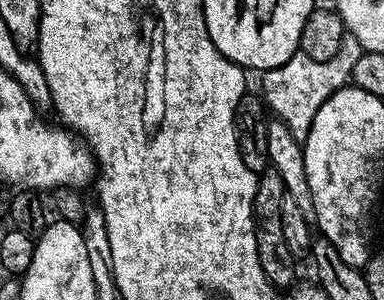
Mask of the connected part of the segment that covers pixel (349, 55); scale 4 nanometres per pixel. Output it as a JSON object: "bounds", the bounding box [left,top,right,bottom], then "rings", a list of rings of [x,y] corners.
{"bounds":[260,33,364,145],"rings":[[[346,33],[340,43],[340,50],[329,60],[314,60],[296,51],[282,65],[268,70],[263,75],[260,91],[267,108],[286,124],[292,137],[301,145],[305,144],[315,115],[323,103],[351,80],[352,68],[362,52],[364,50],[359,40],[351,33]]]}

